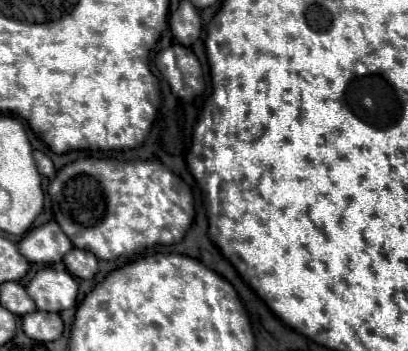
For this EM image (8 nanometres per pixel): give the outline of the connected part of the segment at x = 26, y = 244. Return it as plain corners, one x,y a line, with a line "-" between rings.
48,221
28,231
18,243
18,249
32,263
60,263
72,249
72,243
56,221

